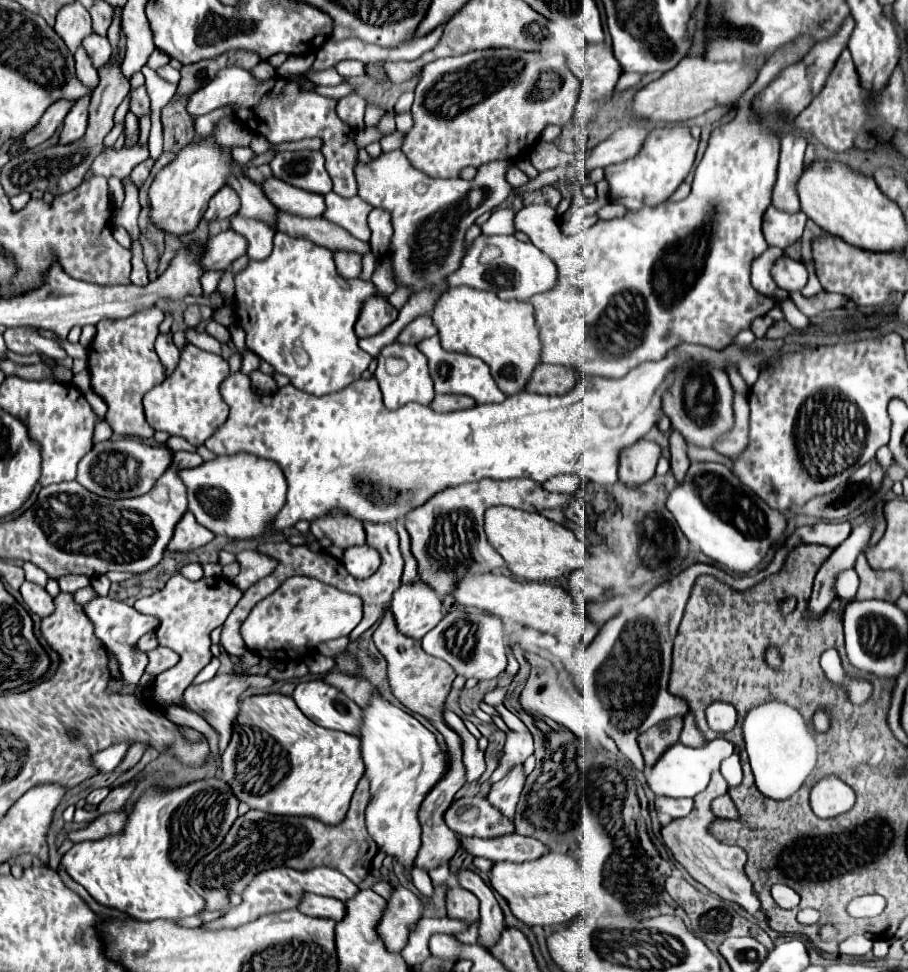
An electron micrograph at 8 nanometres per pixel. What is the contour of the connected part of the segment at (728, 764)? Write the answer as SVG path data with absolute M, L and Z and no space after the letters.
M733 752L727 760L721 762L721 774L729 782L729 786L739 786L741 784L741 764L739 764L739 754Z

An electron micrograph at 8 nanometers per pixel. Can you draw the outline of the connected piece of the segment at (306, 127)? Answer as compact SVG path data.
M229 66L219 70L217 76L205 88L189 96L187 112L193 118L197 118L217 108L229 106L241 124L245 124L249 130L253 130L255 126L255 132L263 134L271 144L303 140L303 138L321 138L323 140L321 152L325 156L325 168L333 180L333 192L343 198L353 198L357 196L355 164L357 164L359 148L355 146L355 140L351 136L353 128L337 116L335 104L337 102L333 98L325 98L315 92L301 90L293 80L283 80L275 76L259 84L251 76L251 72L237 66Z

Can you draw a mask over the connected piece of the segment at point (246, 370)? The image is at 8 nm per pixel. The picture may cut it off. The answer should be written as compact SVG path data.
M245 352L245 356L243 356L243 364L241 364L241 372L243 374L251 374L253 370L259 370L259 356L257 354L253 354L253 352Z

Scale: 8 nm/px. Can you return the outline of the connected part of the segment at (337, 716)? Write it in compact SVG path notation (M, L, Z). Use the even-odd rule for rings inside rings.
M323 680L301 682L293 692L293 700L315 724L361 736L363 710L335 686L323 684Z

